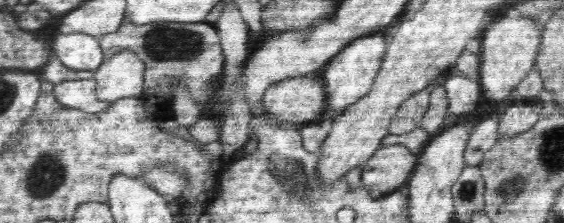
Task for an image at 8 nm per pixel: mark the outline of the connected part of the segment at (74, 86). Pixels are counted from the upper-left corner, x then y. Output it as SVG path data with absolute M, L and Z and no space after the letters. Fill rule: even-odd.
M83 79L63 81L54 85L54 96L59 103L71 109L80 109L88 113L97 113L109 109L111 102L99 101L96 96L96 81Z

